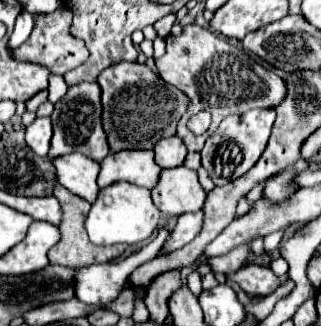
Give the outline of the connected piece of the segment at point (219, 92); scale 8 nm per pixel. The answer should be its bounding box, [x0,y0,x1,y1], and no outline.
[156,25,286,151]

